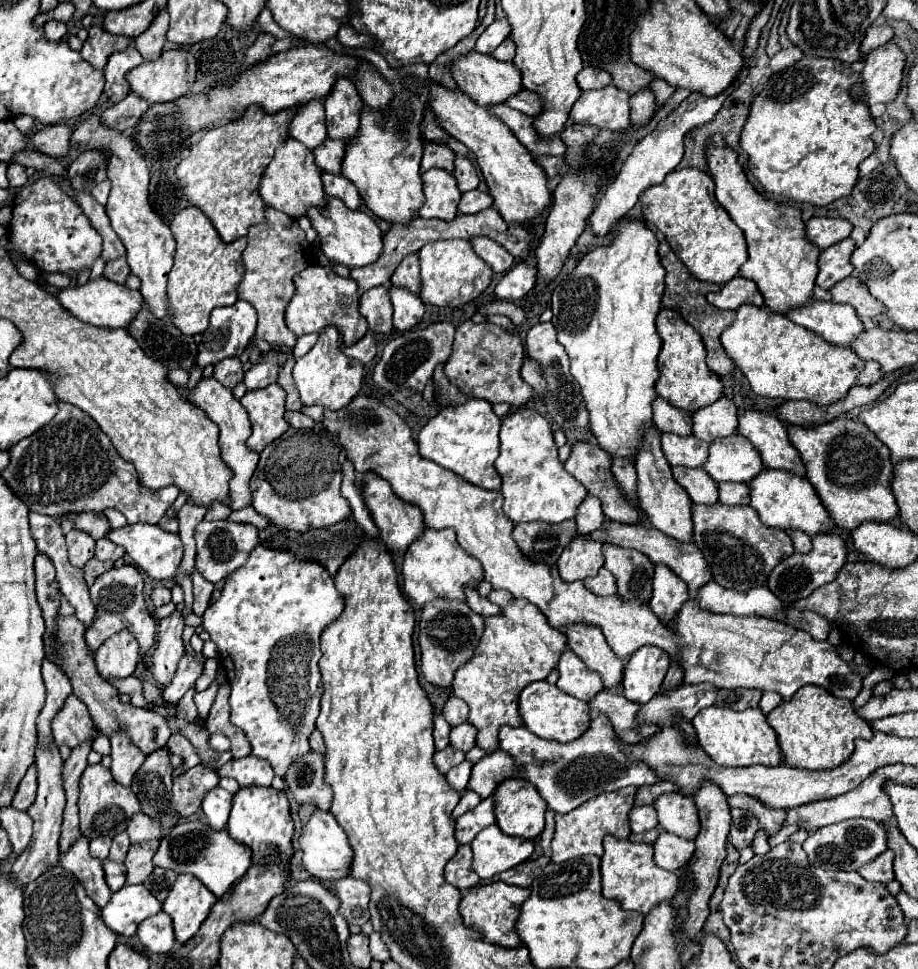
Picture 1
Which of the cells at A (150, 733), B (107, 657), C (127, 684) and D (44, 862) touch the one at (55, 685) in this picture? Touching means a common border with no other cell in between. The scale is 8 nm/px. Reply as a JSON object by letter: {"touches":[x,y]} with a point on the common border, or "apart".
{"A":{"touches":[62,670]},"B":"apart","C":"apart","D":{"touches":[45,742]}}

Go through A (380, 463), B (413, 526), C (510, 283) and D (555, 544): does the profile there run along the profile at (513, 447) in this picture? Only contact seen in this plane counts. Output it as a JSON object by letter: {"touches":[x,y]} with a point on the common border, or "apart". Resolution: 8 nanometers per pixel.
{"A":{"touches":[502,508]},"B":"apart","C":"apart","D":{"touches":[543,521]}}

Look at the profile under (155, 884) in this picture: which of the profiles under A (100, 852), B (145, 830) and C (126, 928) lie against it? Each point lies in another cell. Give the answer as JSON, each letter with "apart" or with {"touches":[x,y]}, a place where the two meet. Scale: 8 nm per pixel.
{"A":"apart","B":"apart","C":{"touches":[151,893]}}

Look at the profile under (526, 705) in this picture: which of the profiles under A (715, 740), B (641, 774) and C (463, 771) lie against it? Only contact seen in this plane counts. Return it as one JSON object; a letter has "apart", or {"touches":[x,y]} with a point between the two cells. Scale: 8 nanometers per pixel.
{"A":"apart","B":{"touches":[557,740]},"C":"apart"}

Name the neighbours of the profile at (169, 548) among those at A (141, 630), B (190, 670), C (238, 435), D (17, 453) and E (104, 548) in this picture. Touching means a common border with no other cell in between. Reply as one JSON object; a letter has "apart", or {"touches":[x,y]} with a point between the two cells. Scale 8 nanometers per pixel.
{"A":{"touches":[137,567]},"B":"apart","C":"apart","D":{"touches":[142,522]},"E":{"touches":[118,544]}}

